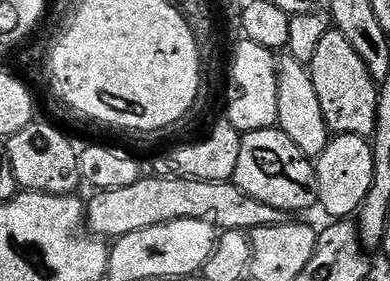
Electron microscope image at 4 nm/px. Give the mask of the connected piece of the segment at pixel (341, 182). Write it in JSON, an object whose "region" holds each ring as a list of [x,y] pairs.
{"region":[[[356,134],[335,135],[328,142],[324,154],[316,157],[316,186],[320,208],[335,221],[353,217],[362,207],[364,198],[372,190],[374,173],[374,146],[365,136]]]}

